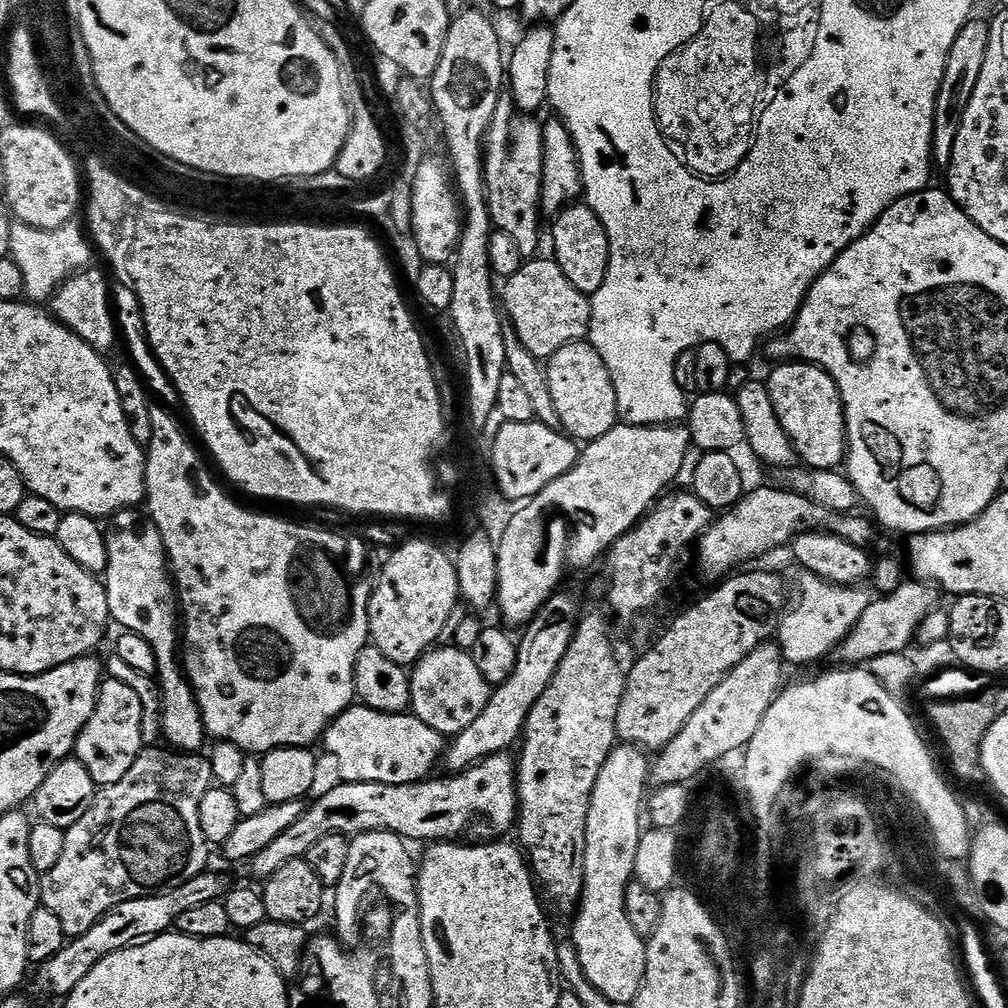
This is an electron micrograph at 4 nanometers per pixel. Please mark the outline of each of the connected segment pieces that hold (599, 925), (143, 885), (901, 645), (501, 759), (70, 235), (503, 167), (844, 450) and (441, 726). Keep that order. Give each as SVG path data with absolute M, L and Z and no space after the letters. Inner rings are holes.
M621 743L598 770L592 805L586 814L584 894L574 916L576 929L570 936L590 982L618 1006L631 1005L646 974L645 937L639 936L626 918L626 890L634 879L634 858L638 858L642 831L640 816L642 820L646 808L644 787L650 784L650 760L644 756L645 749Z
M145 747L134 766L130 766L126 778L97 791L90 810L86 810L86 814L82 814L74 826L66 829L66 847L58 866L41 875L40 903L43 908L50 910L50 914L58 917L68 937L86 934L90 926L94 926L122 902L157 896L169 888L182 886L182 882L198 878L198 874L209 867L210 845L202 834L198 806L202 806L202 794L214 786L212 761L204 754L185 754L164 748Z
M901 582L890 594L884 594L876 598L880 600L873 599L866 606L866 610L859 613L857 620L860 621L853 626L852 633L840 644L840 656L844 659L841 661L843 661L845 665L864 666L879 656L898 656L909 651L907 649L908 643L910 643L911 640L915 641L917 639L923 620L938 608L938 602L936 602L938 592L933 585L923 582L911 583L912 584Z
M499 752L490 758L486 758L481 764L475 764L465 772L457 772L449 775L449 780L436 780L429 778L421 780L419 784L375 784L374 782L354 782L345 784L336 782L329 792L324 792L311 805L307 805L303 815L294 822L283 834L278 834L266 850L262 850L250 861L252 872L259 878L267 878L274 875L282 866L291 860L302 860L308 855L308 851L314 846L314 842L322 842L327 836L361 836L367 832L393 832L403 836L405 841L428 840L427 842L452 842L456 836L472 820L472 815L485 816L500 832L508 832L517 827L518 809L520 798L516 795L516 769L515 759L511 760L508 752Z
M19 222L12 224L8 250L10 259L18 262L18 270L22 270L24 296L29 301L51 301L69 276L85 271L91 265L88 264L92 260L92 252L88 249L89 237L85 229L83 227L80 229L78 224L76 222L63 224L54 230L38 230L34 226L26 226Z
M501 95L494 110L488 137L484 140L484 188L488 191L488 209L495 231L510 234L526 258L537 255L540 248L542 209L542 162L544 129L541 121L517 108L511 95Z
M780 362L773 368L766 376L770 402L774 402L774 414L778 414L799 463L810 469L839 469L848 454L848 427L834 378L816 364Z
M436 646L425 652L411 669L410 712L446 738L454 738L459 732L466 730L466 726L470 726L470 722L474 722L474 718L478 718L482 710L486 710L490 686L486 678L482 678L478 666L474 666L471 652L464 652L455 646L440 647Z

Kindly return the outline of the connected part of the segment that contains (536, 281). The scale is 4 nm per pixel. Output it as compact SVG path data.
M529 259L518 274L507 277L502 284L502 308L516 328L518 338L530 354L542 362L551 360L562 346L589 339L592 331L592 301L562 274L555 259Z

